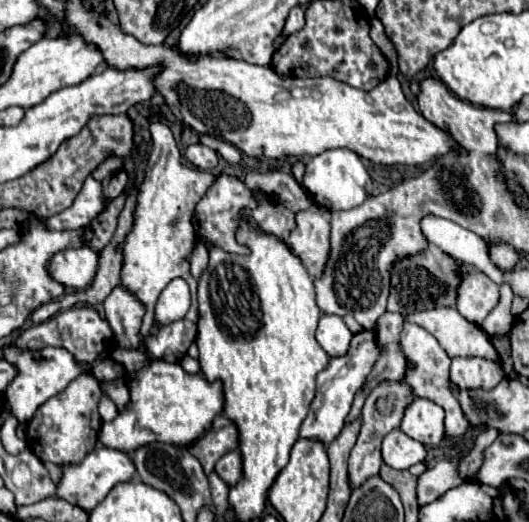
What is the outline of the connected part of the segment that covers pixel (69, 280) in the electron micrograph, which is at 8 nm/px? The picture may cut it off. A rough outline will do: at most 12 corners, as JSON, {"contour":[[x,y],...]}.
{"contour":[[89,247],[55,253],[47,273],[71,289],[93,283],[99,255]]}

